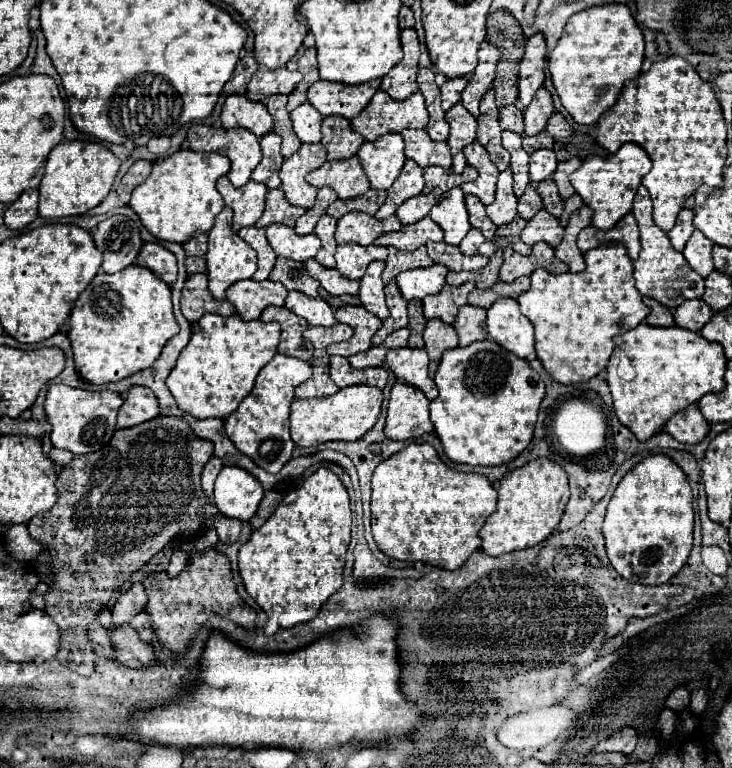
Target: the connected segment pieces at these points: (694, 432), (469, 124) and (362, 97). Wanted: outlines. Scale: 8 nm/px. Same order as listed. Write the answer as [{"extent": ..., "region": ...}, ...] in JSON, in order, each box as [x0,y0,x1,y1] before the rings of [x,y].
[{"extent":[665,403,711,445],"region":[[[695,403],[689,405],[687,409],[675,413],[665,425],[667,433],[671,433],[677,441],[687,443],[687,445],[701,443],[707,437],[709,429],[711,429],[711,425],[705,421],[705,417],[701,415],[701,411]]]},{"extent":[445,105,477,173],"region":[[[453,105],[447,113],[445,113],[445,121],[449,123],[451,131],[449,131],[449,147],[453,153],[453,171],[461,173],[463,167],[467,165],[465,155],[463,155],[463,147],[475,141],[475,131],[477,131],[477,121],[475,117],[461,105]]]},{"extent":[309,79,381,119],"region":[[[371,79],[369,83],[345,85],[331,81],[315,81],[309,91],[309,103],[323,115],[341,115],[345,119],[357,117],[365,105],[371,101],[375,91],[379,89],[381,79]]]}]

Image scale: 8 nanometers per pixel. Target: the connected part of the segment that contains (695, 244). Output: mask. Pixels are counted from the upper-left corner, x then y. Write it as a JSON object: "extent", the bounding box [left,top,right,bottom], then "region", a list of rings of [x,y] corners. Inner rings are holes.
{"extent":[683,231,715,277],"region":[[[693,231],[693,235],[689,237],[683,249],[685,259],[701,277],[707,277],[715,269],[711,259],[711,249],[713,249],[713,243],[701,231]]]}

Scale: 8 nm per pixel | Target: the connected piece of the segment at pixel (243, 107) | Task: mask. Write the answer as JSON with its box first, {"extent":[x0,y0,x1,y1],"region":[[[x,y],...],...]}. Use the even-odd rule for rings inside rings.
{"extent":[221,95,273,137],"region":[[[229,95],[221,111],[223,129],[245,127],[257,137],[263,137],[273,129],[273,119],[263,103],[253,103],[245,95]]]}

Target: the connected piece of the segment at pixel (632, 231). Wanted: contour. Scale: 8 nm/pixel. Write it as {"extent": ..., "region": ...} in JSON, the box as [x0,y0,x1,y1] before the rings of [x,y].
{"extent":[603,213,639,261],"region":[[[631,213],[625,215],[625,219],[621,219],[615,227],[611,227],[609,231],[605,231],[603,235],[607,241],[619,241],[627,247],[627,253],[631,257],[631,261],[637,261],[639,257],[639,227],[637,227],[637,221]]]}

